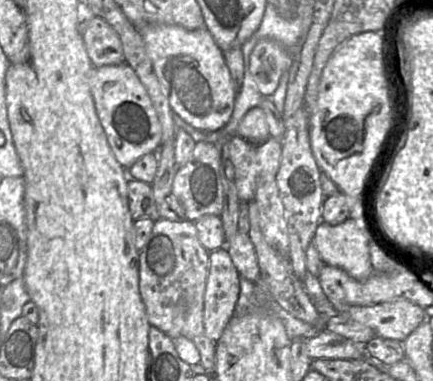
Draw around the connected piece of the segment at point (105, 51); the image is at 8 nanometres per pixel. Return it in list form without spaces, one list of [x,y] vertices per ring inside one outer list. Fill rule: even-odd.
[[[101,17],[89,22],[83,40],[89,59],[94,67],[125,63],[123,46],[113,27]]]

